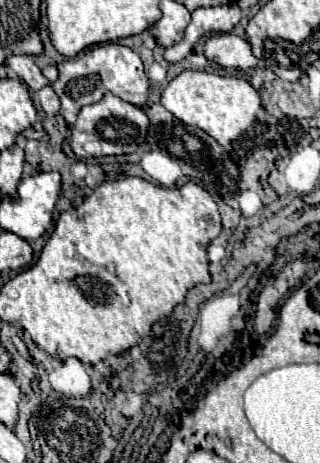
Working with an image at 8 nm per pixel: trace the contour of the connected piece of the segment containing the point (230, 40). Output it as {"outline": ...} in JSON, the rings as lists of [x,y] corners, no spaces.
{"outline":[[[212,34],[208,36],[204,44],[204,56],[208,60],[214,60],[222,64],[224,68],[240,68],[248,70],[258,66],[258,60],[254,58],[250,44],[236,36],[236,34]]]}

